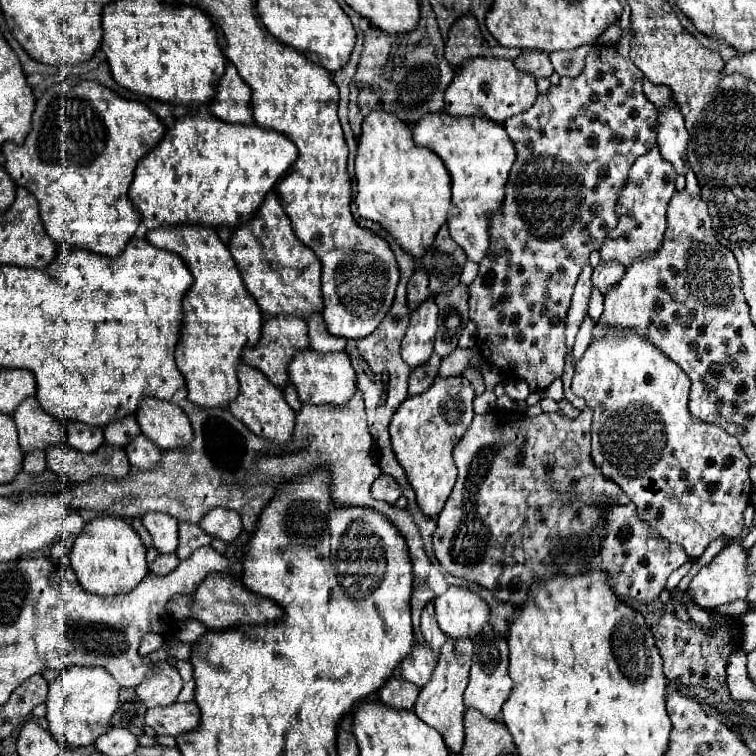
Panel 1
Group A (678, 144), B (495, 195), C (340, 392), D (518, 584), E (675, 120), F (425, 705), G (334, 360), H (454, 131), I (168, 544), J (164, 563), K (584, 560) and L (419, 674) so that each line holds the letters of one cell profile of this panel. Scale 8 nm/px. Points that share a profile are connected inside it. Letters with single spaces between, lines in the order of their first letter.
A E
B H
C G
D K
F
I
J
L

